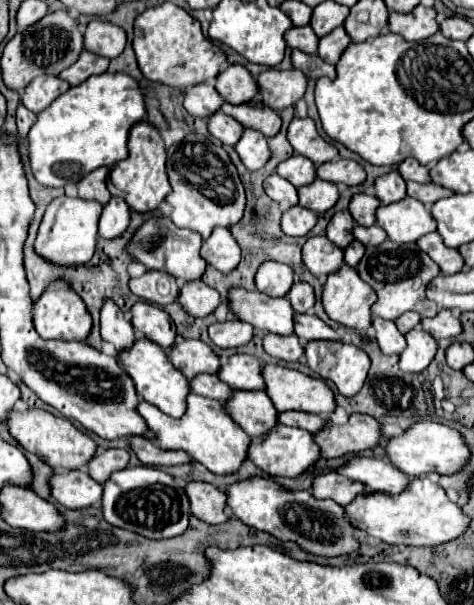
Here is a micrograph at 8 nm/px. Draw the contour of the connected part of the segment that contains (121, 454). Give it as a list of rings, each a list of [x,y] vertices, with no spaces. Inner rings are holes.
[[[108,448],[108,450],[96,454],[86,466],[88,466],[88,474],[96,482],[104,484],[112,472],[126,468],[128,460],[130,460],[130,454],[126,450],[122,450],[122,448]]]

